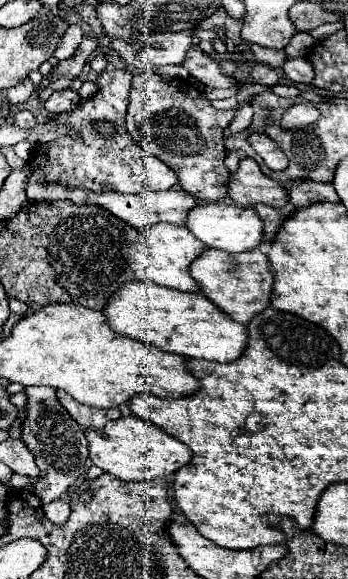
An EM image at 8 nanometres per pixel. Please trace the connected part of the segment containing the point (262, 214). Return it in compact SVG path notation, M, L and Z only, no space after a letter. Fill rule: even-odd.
M260 203L260 205L254 205L252 209L254 209L256 215L262 219L264 245L266 245L266 243L272 243L278 227L280 227L280 223L282 223L290 213L294 213L296 207L294 207L292 203L288 203L288 205L282 207L282 209L274 209L274 207L270 207L270 205L262 205L262 203Z

